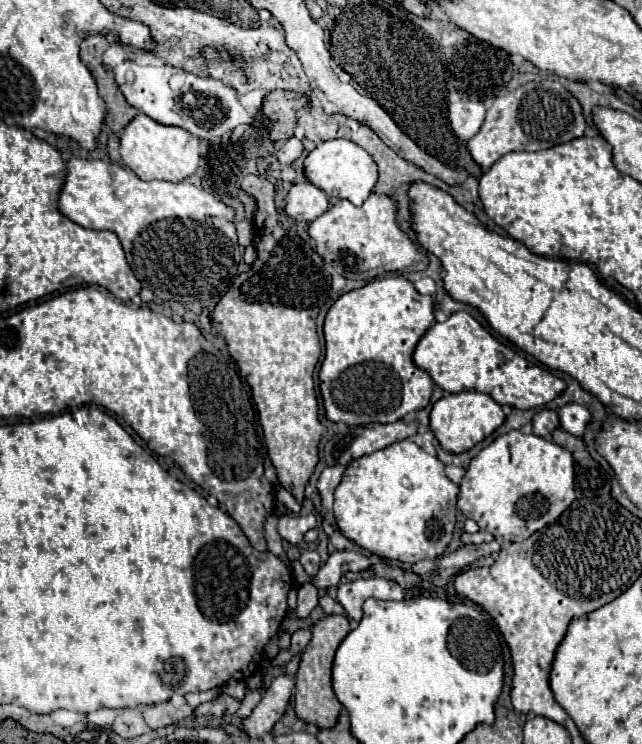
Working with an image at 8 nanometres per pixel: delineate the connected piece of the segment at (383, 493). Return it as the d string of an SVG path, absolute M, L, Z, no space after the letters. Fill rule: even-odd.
M401 440L347 464L341 484L335 490L333 510L341 534L361 548L387 560L415 564L419 560L433 560L445 552L455 526L457 494L459 486L445 476L445 466L437 456L427 454L413 440Z

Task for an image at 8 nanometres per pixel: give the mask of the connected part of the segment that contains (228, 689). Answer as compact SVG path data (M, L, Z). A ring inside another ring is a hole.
M229 680L221 690L225 694L233 696L236 700L243 700L245 696L245 682L241 680Z

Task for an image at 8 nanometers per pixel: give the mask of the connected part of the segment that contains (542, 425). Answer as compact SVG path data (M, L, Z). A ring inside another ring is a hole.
M541 410L533 418L533 434L549 438L551 432L559 428L559 416L555 410Z

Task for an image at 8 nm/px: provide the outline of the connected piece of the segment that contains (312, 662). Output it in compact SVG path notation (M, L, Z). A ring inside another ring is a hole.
M325 616L313 626L313 638L303 652L299 670L295 674L295 688L297 688L295 714L305 724L315 724L317 728L333 728L337 724L341 702L337 700L331 686L331 668L335 652L347 634L349 634L349 622L345 616Z

